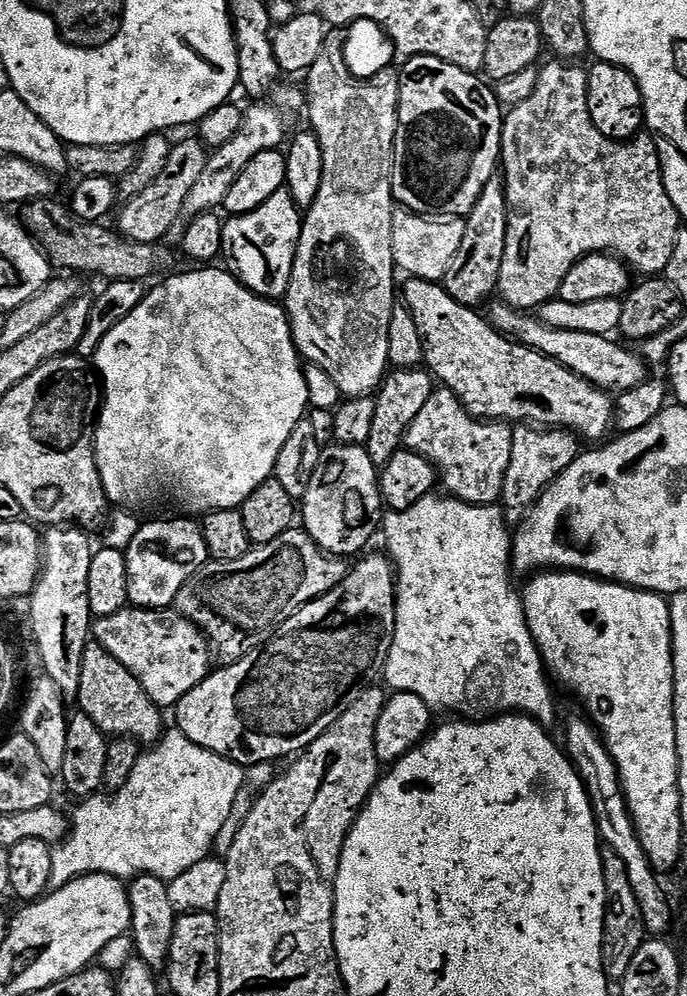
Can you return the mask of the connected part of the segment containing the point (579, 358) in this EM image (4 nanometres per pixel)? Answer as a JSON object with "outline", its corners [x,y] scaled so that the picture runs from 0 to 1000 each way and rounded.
{"outline":[[[722,303],[712,313],[709,320],[718,329],[732,337],[744,339],[750,344],[763,346],[764,349],[776,349],[790,357],[801,358],[806,363],[824,367],[836,376],[847,381],[857,382],[868,390],[878,390],[886,396],[901,396],[924,389],[945,381],[946,369],[939,365],[930,352],[920,353],[907,344],[895,345],[895,340],[870,335],[853,335],[847,331],[812,331],[790,325],[779,316],[755,309],[744,309],[741,305]]]}

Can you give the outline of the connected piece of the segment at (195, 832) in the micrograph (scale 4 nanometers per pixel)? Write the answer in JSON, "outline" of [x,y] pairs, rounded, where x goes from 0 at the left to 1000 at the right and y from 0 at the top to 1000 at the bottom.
{"outline":[[[246,730],[226,747],[199,761],[199,768],[176,792],[162,798],[121,800],[112,806],[116,808],[102,815],[102,841],[95,842],[90,849],[76,852],[76,892],[96,890],[116,880],[130,880],[132,876],[147,876],[182,886],[191,886],[197,880],[223,880],[240,886],[259,882],[259,878],[277,873],[282,865],[304,862],[317,833],[323,833],[329,821],[335,821],[341,801],[357,794],[355,775],[357,772],[339,763],[277,745],[277,741],[271,741],[261,731]]]}

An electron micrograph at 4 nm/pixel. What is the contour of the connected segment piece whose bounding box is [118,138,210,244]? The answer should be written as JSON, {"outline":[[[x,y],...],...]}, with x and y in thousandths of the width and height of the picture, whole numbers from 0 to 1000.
{"outline":[[[290,140],[268,141],[263,145],[258,144],[247,155],[247,163],[242,163],[236,175],[207,191],[194,201],[185,202],[173,210],[175,229],[173,236],[182,241],[207,243],[208,245],[234,244],[249,234],[253,223],[265,216],[265,207],[271,203],[271,195],[277,195],[277,190],[282,188],[282,183],[288,183],[294,170],[300,167],[304,150],[293,144]]]}

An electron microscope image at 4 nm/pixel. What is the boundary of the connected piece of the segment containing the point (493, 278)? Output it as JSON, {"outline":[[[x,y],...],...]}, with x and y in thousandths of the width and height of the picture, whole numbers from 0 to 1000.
{"outline":[[[726,176],[713,179],[690,207],[690,211],[675,221],[672,248],[661,255],[655,271],[649,271],[645,286],[655,299],[681,309],[699,307],[703,301],[715,302],[728,287],[731,275],[731,255],[737,255],[737,231],[739,230],[739,208],[734,198],[734,183]]]}

